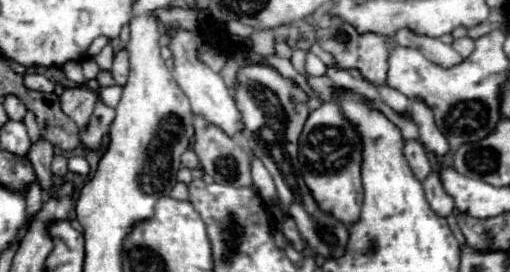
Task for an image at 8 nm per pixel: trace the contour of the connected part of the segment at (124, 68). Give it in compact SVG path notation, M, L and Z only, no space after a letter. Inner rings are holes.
M120 50L114 56L114 66L112 66L112 78L116 80L118 86L124 86L128 80L128 52Z

